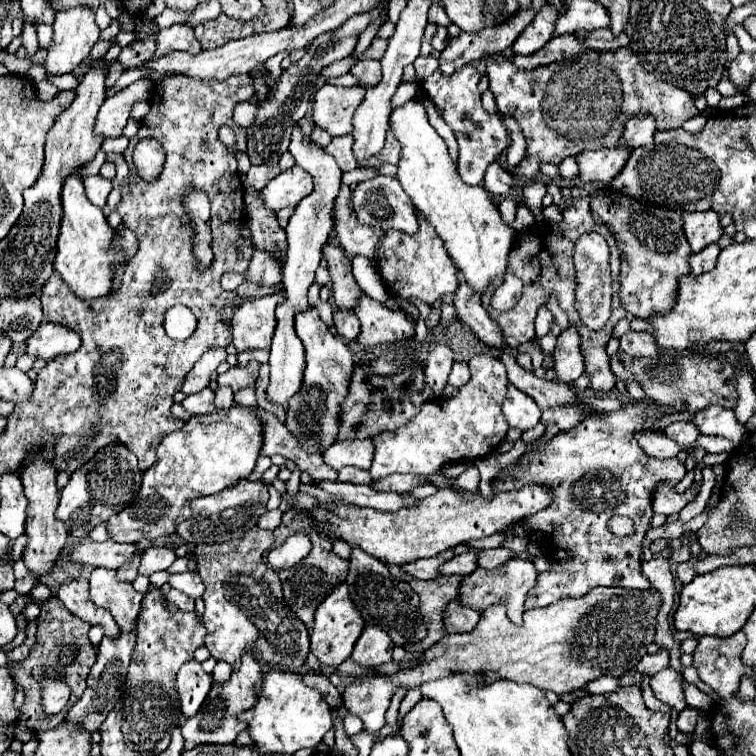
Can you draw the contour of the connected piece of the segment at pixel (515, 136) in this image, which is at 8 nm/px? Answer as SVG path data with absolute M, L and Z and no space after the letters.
M505 117L503 123L510 131L511 145L507 149L507 171L512 173L514 168L522 161L526 151L526 140L514 118Z

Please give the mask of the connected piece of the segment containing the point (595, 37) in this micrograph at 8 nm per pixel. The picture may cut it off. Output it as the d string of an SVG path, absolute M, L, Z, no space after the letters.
M608 28L604 30L596 30L596 32L590 32L590 34L584 34L584 32L576 32L574 36L578 36L588 48L592 50L616 50L616 48L622 48L622 46L628 46L628 36L626 34L618 34L614 36Z

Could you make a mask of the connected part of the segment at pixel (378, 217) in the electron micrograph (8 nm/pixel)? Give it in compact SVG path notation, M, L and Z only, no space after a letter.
M376 176L372 180L360 182L352 192L352 206L354 206L354 212L358 214L358 220L368 224L368 226L376 226L382 230L396 228L396 230L402 230L406 234L414 234L418 230L418 220L416 220L412 200L402 190L402 186L396 178Z

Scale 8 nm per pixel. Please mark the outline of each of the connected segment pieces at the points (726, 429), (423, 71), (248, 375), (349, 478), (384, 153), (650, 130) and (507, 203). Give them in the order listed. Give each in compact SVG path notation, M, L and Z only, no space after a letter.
M708 406L702 412L696 412L690 422L700 430L700 434L714 434L714 436L724 436L734 442L738 448L744 442L746 428L736 422L736 416L732 410L722 408L722 406Z
M420 56L414 62L416 68L416 84L424 84L424 78L432 76L432 72L438 68L438 60L432 56Z
M250 362L246 368L230 368L228 372L218 376L218 384L220 386L230 386L234 392L246 388L246 386L254 386L256 378L258 378L258 362Z
M342 468L338 472L340 482L350 482L350 484L370 484L372 476L360 468Z
M388 132L386 136L386 146L376 154L376 158L380 162L388 162L388 164L398 164L400 160L400 142Z
M634 116L626 122L618 146L632 146L632 148L646 146L652 142L654 132L656 132L656 122L652 120L652 116Z
M505 198L500 202L499 212L501 214L501 218L506 220L506 222L511 225L515 220L517 213L517 204L514 200L510 198Z

